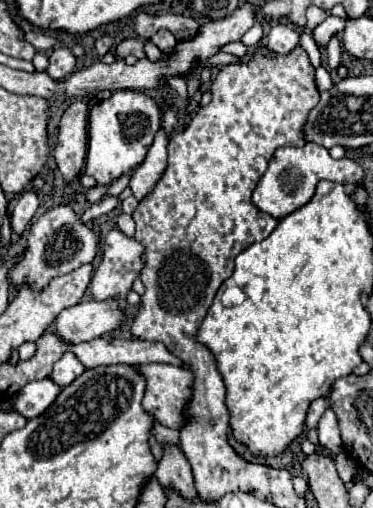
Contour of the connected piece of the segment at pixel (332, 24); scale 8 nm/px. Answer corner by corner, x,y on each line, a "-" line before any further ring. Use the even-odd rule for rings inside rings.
334,16
326,18
322,24
318,24
318,26
312,30
314,42
316,42
320,48
324,48
324,46
328,44
328,40
334,36
334,32
340,32
340,30
344,28
344,22
346,22
346,20
334,18

